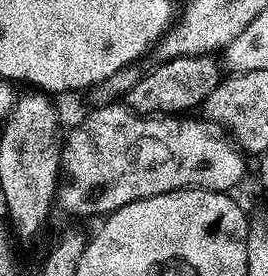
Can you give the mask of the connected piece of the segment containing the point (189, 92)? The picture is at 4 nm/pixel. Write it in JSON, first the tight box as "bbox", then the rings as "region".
{"bbox":[124,55,220,116],"region":[[[213,55],[178,56],[175,60],[155,63],[151,72],[143,71],[138,81],[129,88],[124,97],[127,108],[139,116],[160,116],[163,114],[186,114],[197,106],[205,105],[208,94],[216,90],[220,79],[218,64]]]}

